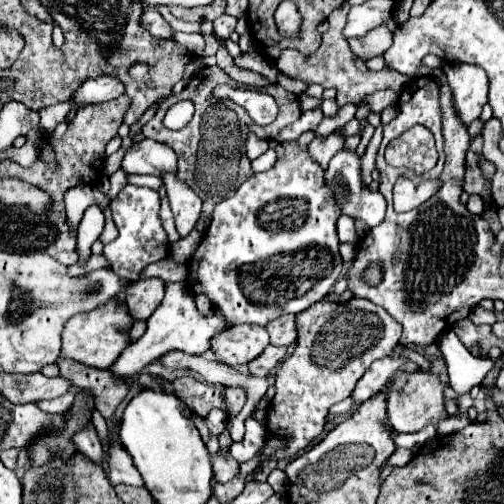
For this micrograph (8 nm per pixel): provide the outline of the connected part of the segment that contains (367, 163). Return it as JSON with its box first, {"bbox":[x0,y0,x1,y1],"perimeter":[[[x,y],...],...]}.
{"bbox":[361,124,383,186],"perimeter":[[[383,124],[376,127],[365,154],[361,158],[361,177],[365,185],[369,186],[373,181],[372,172],[375,169],[376,156],[383,138]]]}

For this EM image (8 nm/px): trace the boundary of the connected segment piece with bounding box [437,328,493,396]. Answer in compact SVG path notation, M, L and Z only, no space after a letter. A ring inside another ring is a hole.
M451 328L441 334L437 346L447 362L447 372L449 372L449 382L451 382L449 386L459 396L469 394L473 386L479 386L485 374L493 368L491 360L473 358Z

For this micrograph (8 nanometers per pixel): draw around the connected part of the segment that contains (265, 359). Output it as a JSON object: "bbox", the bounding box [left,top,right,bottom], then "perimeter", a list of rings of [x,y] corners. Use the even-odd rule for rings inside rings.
{"bbox":[249,346,287,376],"perimeter":[[[267,346],[263,350],[263,354],[259,354],[255,360],[251,360],[249,366],[249,374],[251,376],[269,376],[269,372],[277,366],[277,362],[281,362],[281,358],[287,354],[287,348],[277,348],[277,346]]]}

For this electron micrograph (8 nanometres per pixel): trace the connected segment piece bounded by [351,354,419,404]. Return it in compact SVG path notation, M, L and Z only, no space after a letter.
M385 356L381 360L375 360L367 372L363 374L363 378L357 382L351 398L355 400L355 404L363 404L365 400L369 400L373 394L379 394L385 384L389 384L397 374L401 372L417 372L419 366L413 364L407 358L399 358L399 356Z

